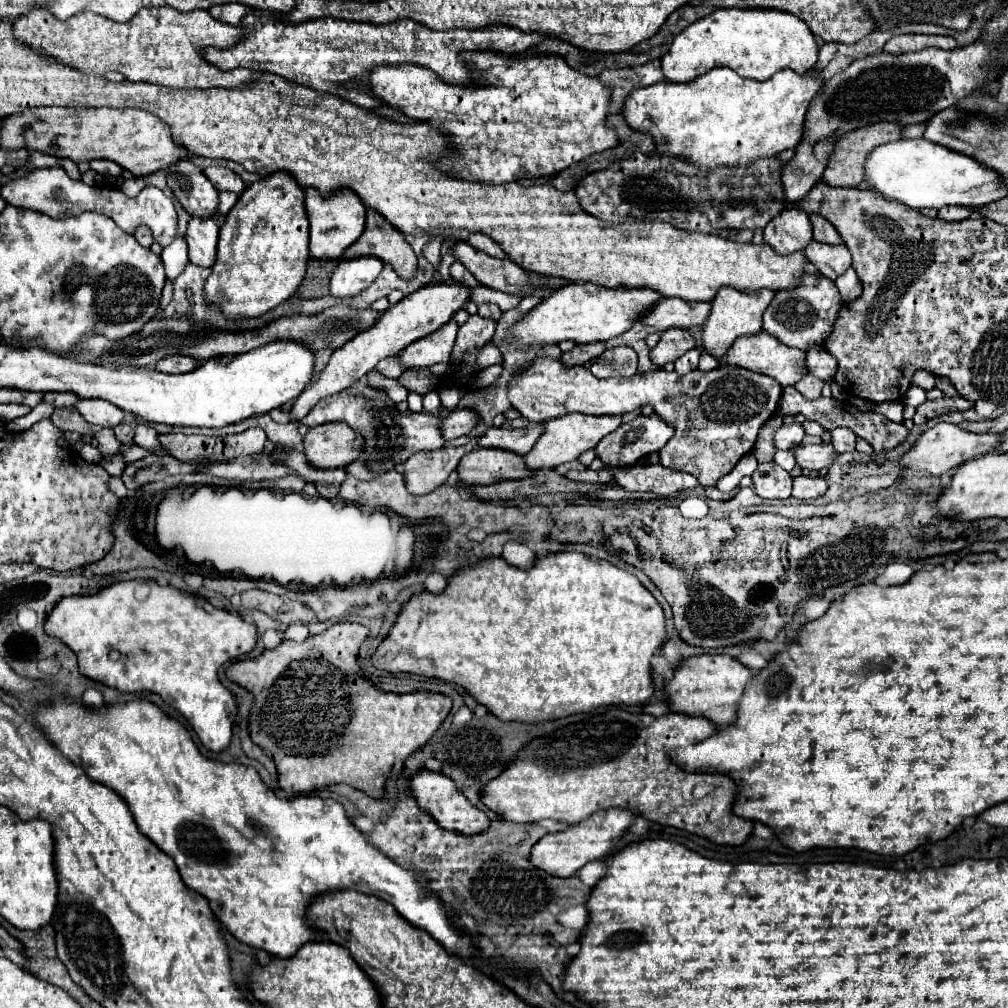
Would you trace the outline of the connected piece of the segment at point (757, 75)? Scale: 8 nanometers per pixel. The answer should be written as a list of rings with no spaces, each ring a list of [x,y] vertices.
[[[717,8],[675,36],[669,52],[661,58],[661,70],[665,74],[665,80],[669,82],[689,82],[719,66],[727,66],[743,78],[767,80],[783,68],[791,68],[803,74],[811,70],[815,62],[817,62],[817,40],[807,28],[807,24],[803,24],[803,20],[799,20],[795,14],[781,12],[781,10],[765,10],[765,8],[747,8],[747,10],[745,8]]]

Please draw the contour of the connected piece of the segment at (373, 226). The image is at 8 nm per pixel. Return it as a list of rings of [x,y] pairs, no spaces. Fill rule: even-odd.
[[[367,210],[367,224],[361,240],[349,246],[341,258],[353,260],[357,256],[375,256],[381,262],[393,266],[403,280],[413,280],[417,270],[417,256],[405,242],[403,234],[395,230],[375,210]]]

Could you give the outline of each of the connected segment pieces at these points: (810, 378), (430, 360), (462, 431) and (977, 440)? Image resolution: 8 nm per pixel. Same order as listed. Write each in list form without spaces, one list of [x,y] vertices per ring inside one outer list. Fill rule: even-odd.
[[[807,374],[803,380],[799,380],[795,384],[795,388],[799,388],[801,394],[805,394],[807,398],[819,398],[821,396],[821,390],[823,390],[823,380],[815,378],[813,374]]]
[[[449,320],[439,330],[431,332],[429,336],[413,342],[409,348],[399,352],[401,362],[405,364],[405,368],[425,368],[437,362],[449,362],[457,330],[459,324],[455,320]]]
[[[469,408],[453,410],[445,418],[441,418],[441,434],[445,440],[455,440],[459,436],[465,436],[471,432],[471,428],[477,424],[477,414]]]
[[[937,424],[933,428],[929,428],[917,442],[915,446],[901,458],[901,464],[905,468],[911,468],[911,470],[927,470],[929,474],[933,476],[941,476],[943,472],[967,462],[967,460],[973,460],[981,454],[987,454],[991,450],[995,450],[997,446],[1001,444],[1001,434],[977,434],[977,432],[969,432],[957,424]]]

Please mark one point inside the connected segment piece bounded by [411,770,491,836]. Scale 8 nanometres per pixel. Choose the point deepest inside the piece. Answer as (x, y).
(437, 794)

